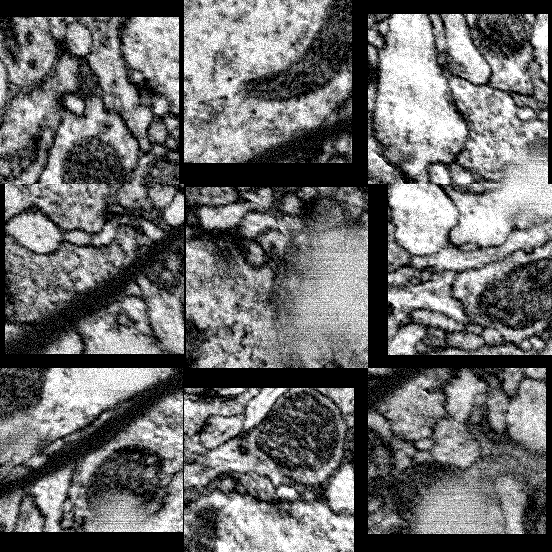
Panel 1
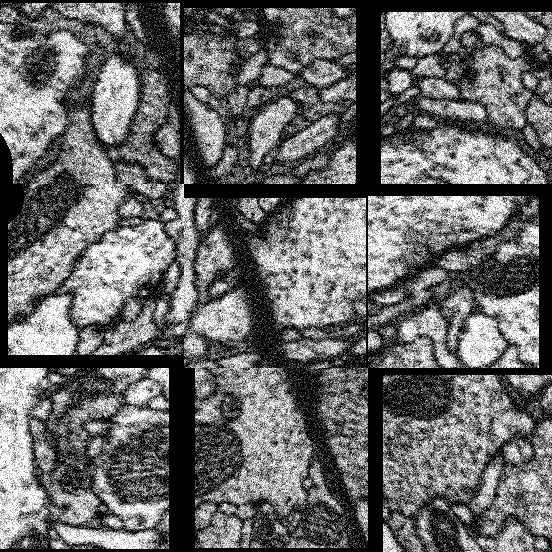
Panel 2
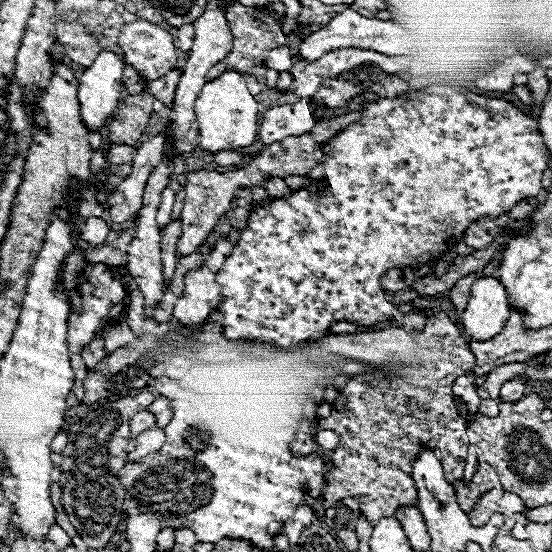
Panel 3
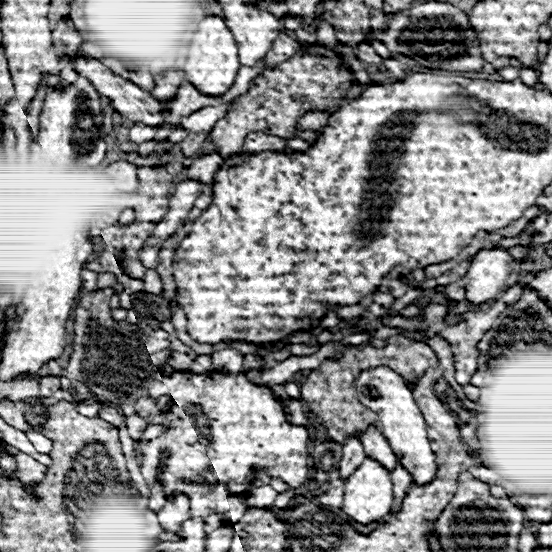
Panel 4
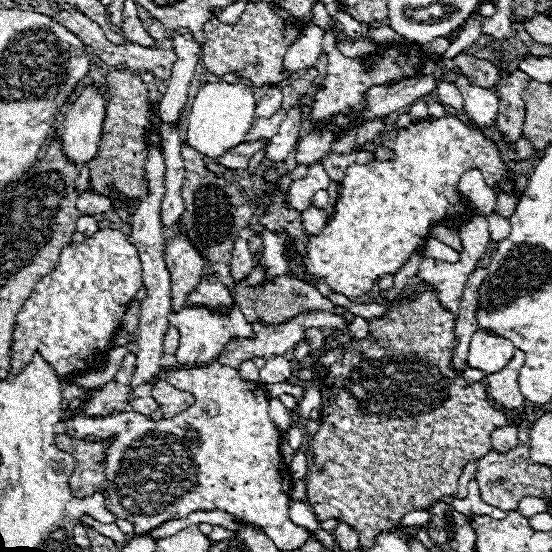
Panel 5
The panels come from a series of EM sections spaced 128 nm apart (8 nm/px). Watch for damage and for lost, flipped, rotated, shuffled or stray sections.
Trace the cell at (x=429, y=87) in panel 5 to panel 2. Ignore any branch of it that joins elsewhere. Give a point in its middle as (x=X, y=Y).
(x=303, y=144)

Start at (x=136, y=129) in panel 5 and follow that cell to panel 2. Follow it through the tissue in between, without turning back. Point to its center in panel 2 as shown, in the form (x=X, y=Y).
(x=157, y=88)

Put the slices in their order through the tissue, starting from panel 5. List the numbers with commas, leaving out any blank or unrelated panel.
5, 2, 3, 4, 1

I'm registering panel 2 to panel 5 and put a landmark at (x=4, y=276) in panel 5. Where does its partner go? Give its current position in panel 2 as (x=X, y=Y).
(x=30, y=254)

